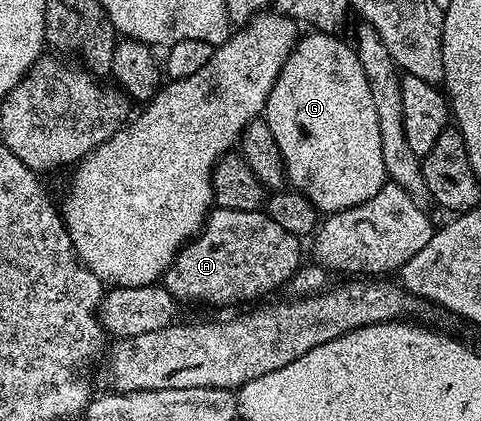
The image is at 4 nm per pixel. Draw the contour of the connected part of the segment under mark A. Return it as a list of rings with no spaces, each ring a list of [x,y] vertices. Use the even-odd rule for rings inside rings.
[[[214,208],[207,214],[205,226],[166,269],[164,285],[182,304],[203,302],[206,306],[230,306],[233,302],[250,302],[285,287],[300,269],[302,245],[300,239],[292,236],[292,232],[284,232],[262,210]]]

